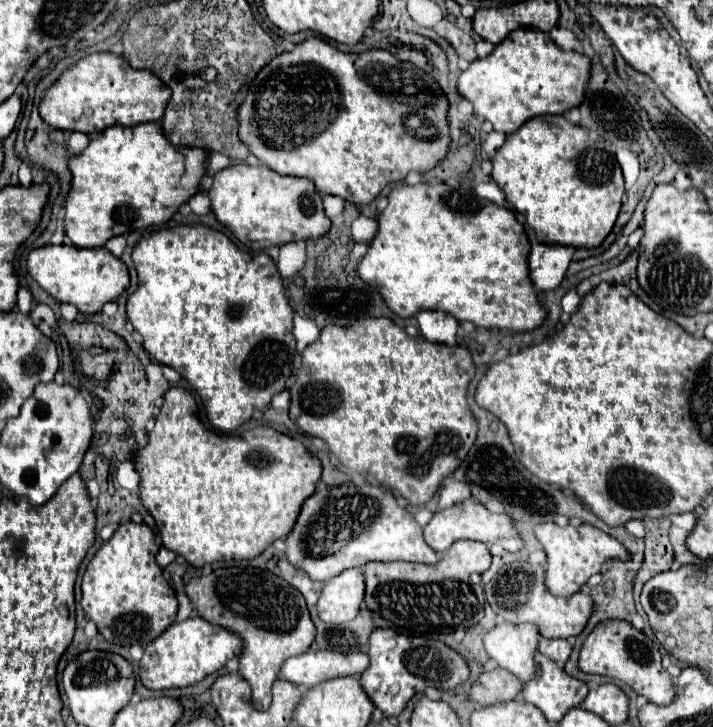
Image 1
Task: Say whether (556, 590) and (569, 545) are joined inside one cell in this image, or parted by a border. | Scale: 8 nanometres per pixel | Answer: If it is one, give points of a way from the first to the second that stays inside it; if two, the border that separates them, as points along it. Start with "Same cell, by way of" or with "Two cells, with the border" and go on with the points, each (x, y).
Same cell, by way of (557, 564)

